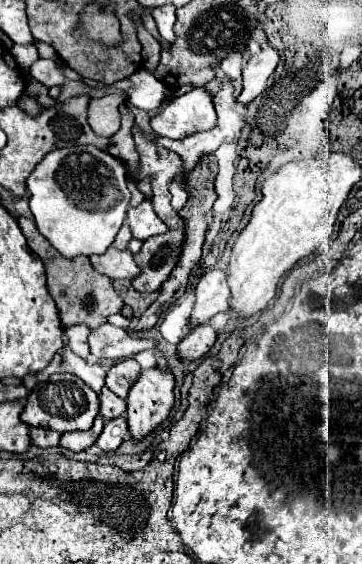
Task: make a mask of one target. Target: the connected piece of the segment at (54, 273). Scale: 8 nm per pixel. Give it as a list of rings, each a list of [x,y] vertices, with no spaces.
[[[19,217],[19,227],[23,231],[23,235],[27,237],[27,243],[31,247],[31,251],[35,255],[41,257],[45,271],[47,271],[47,289],[51,293],[51,297],[55,299],[57,307],[59,307],[59,317],[63,327],[73,327],[73,325],[87,325],[89,329],[95,329],[99,325],[103,325],[107,321],[109,315],[119,313],[123,309],[123,299],[121,295],[113,289],[113,281],[107,275],[101,275],[93,269],[89,257],[75,257],[75,259],[67,259],[61,257],[59,251],[55,247],[51,247],[51,243],[39,233],[39,229],[35,227],[33,219],[27,217]]]

